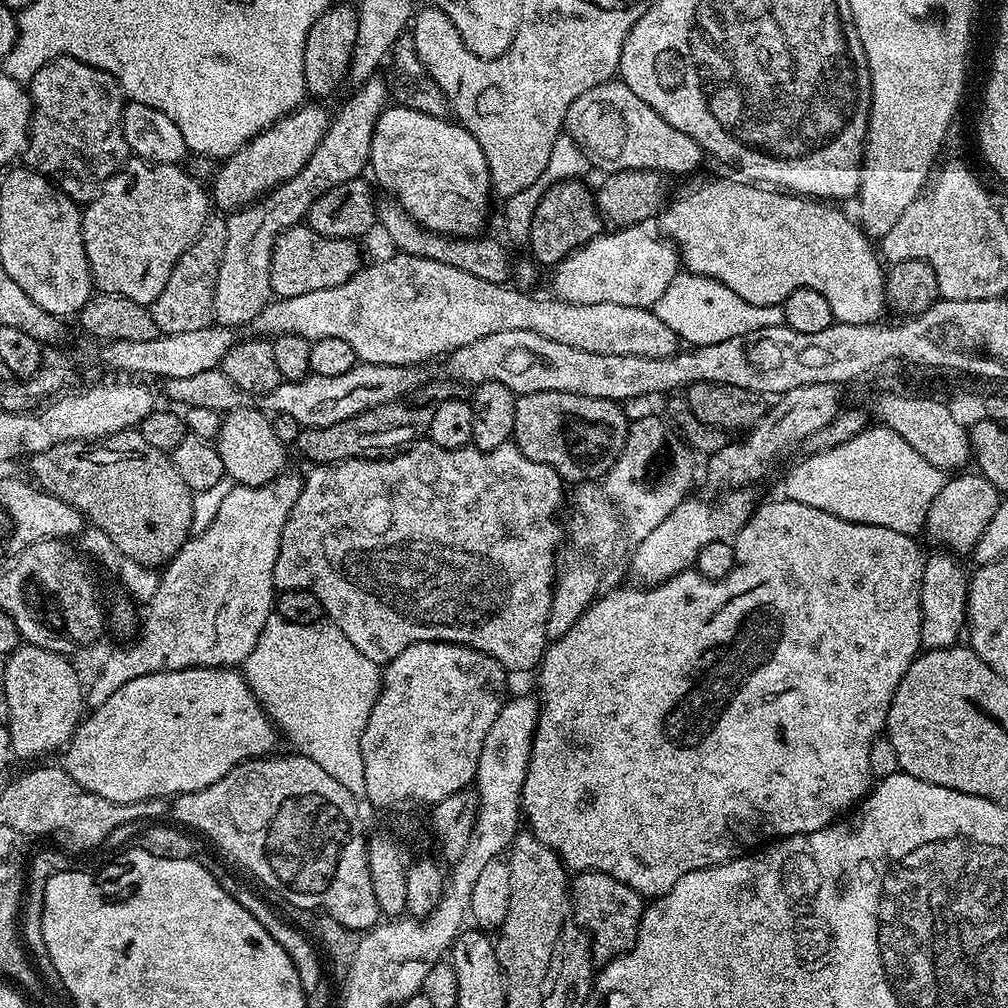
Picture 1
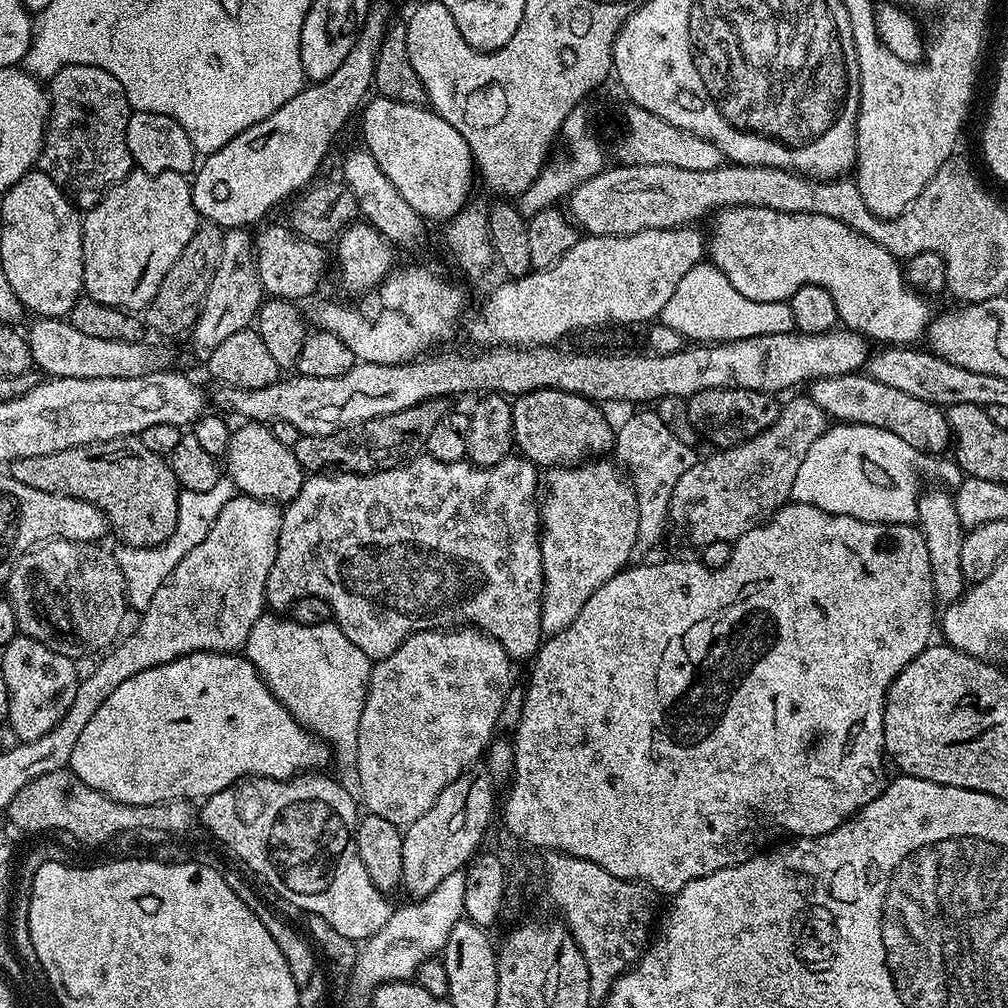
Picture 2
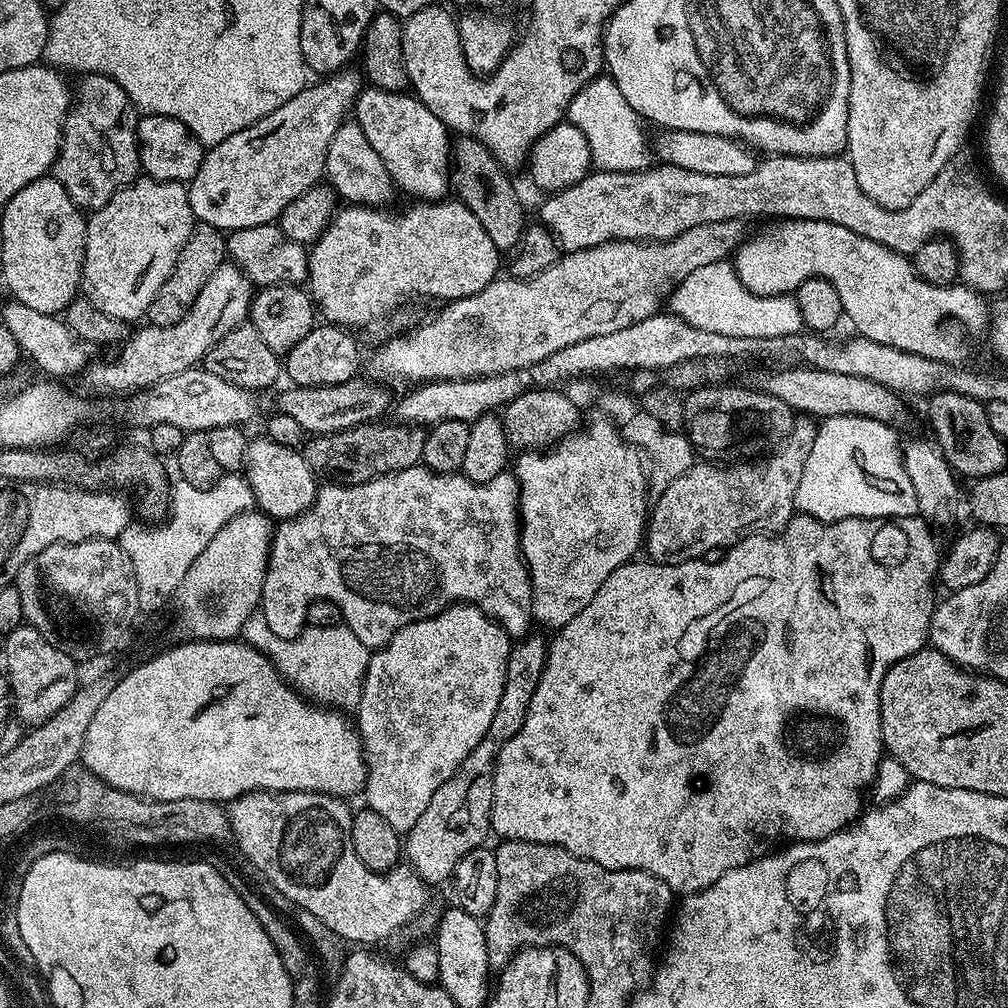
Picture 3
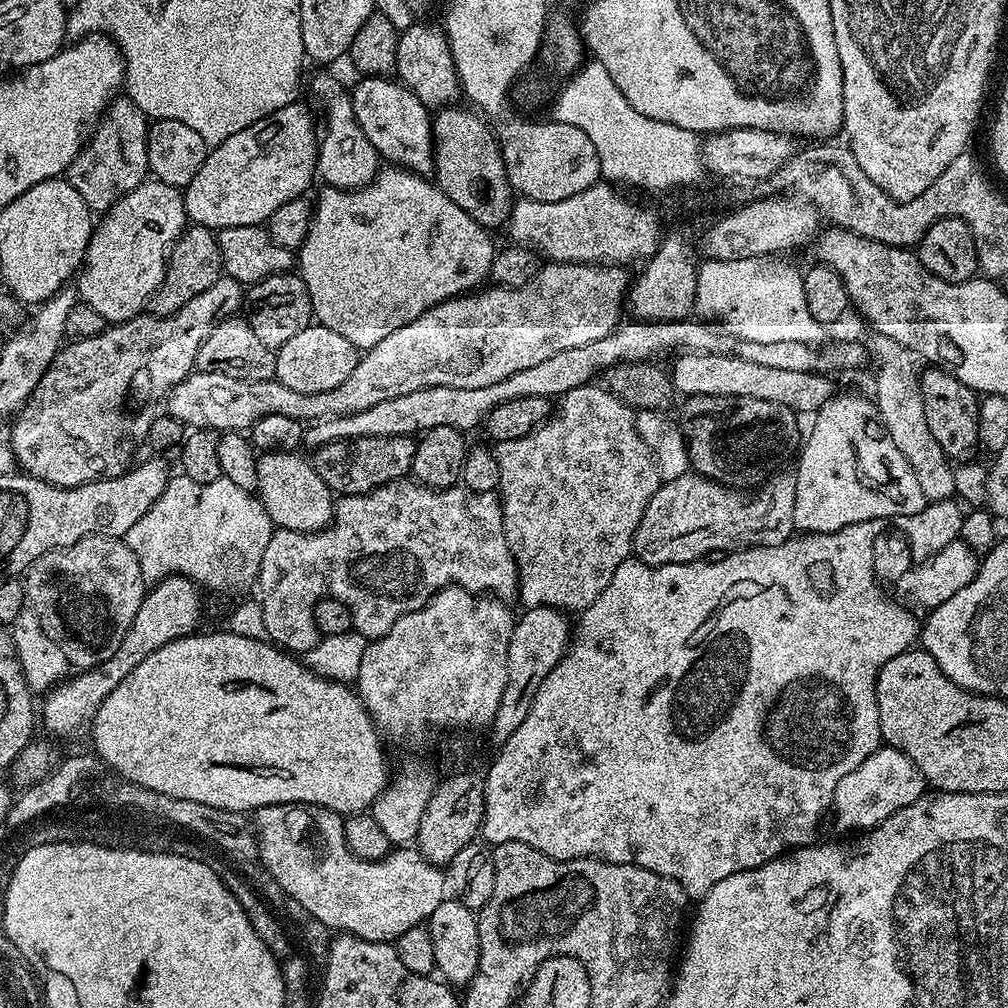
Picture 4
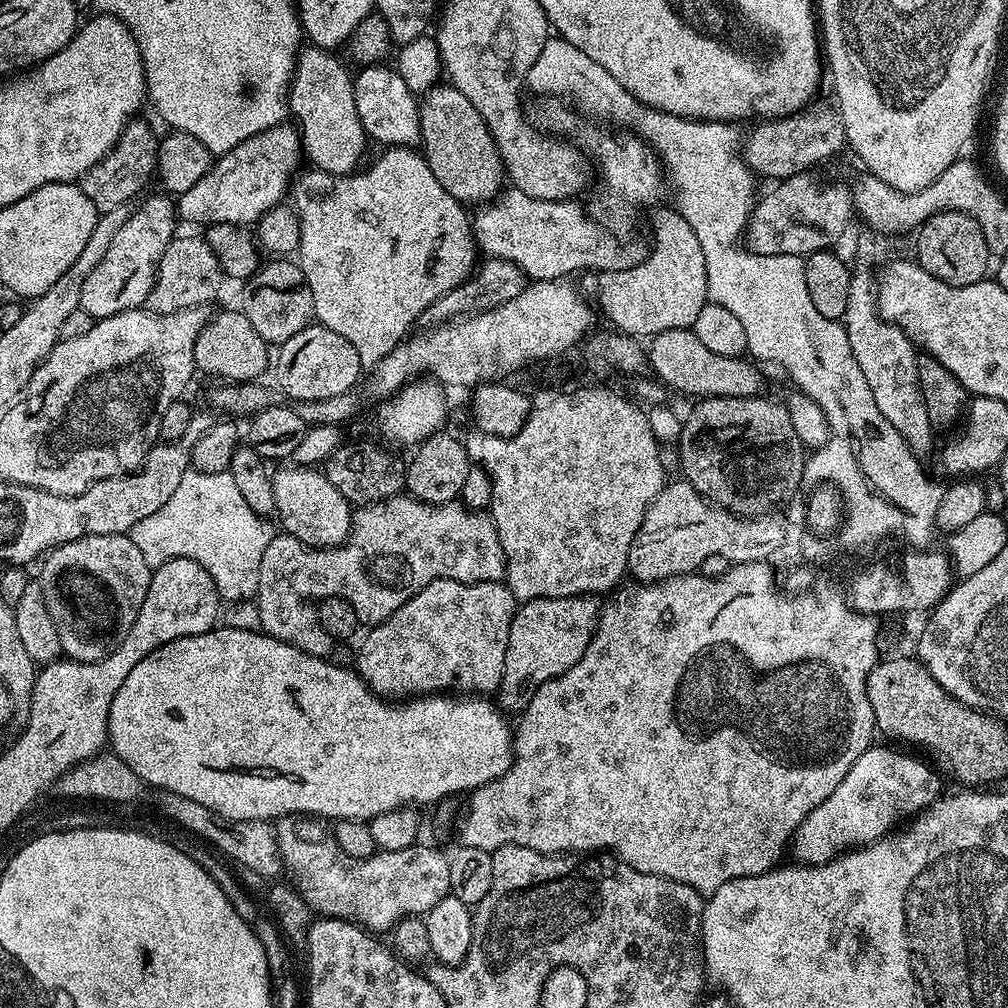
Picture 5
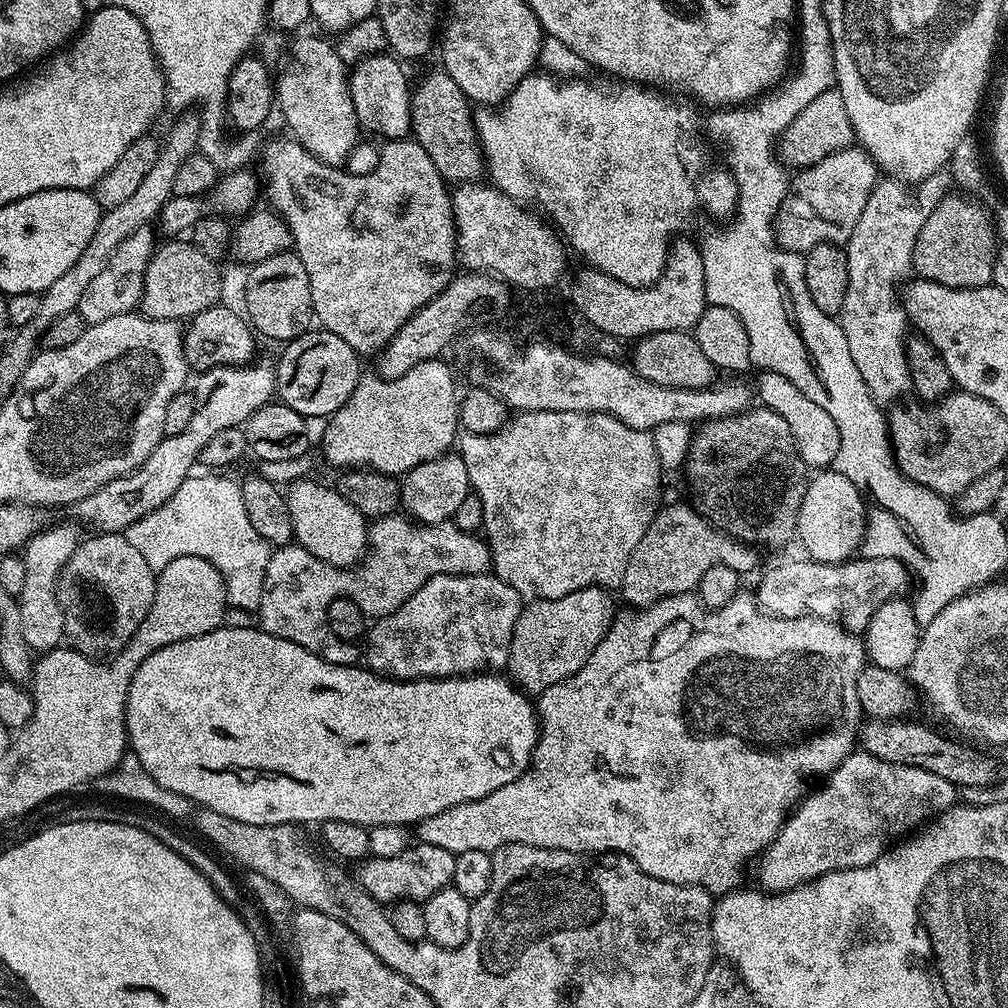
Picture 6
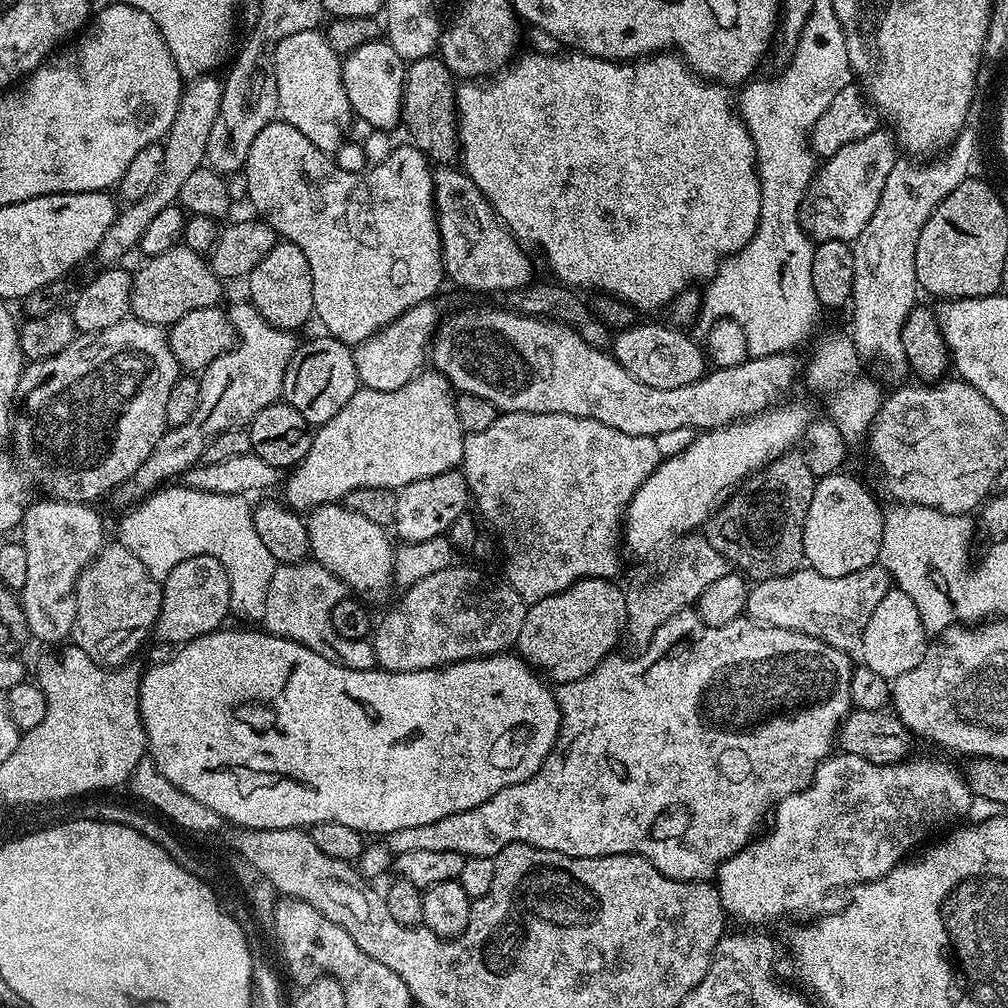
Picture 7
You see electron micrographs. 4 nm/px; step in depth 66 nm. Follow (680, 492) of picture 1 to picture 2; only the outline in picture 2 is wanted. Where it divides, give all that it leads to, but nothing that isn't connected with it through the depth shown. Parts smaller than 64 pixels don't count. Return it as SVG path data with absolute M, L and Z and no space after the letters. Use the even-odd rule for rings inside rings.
M642 408L635 412L638 413L628 417L621 426L619 424L614 434L615 459L632 481L641 514L639 536L628 560L634 566L643 563L649 557L650 550L659 542L665 526L668 526L669 502L674 486L698 462L695 447L683 444L667 428L655 409Z

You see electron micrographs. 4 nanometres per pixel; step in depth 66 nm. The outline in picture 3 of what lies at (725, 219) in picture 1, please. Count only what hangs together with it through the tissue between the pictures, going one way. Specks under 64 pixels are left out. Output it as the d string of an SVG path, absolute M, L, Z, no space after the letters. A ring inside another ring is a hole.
M781 219L777 228L770 232L764 233L757 240L751 238L745 239L740 247L734 253L734 267L736 269L736 277L742 282L742 286L746 286L746 290L750 290L759 296L782 296L785 294L795 293L797 288L802 286L808 279L826 279L833 284L837 290L838 296L841 298L841 306L843 315L846 320L856 327L855 331L859 335L870 338L874 342L882 342L882 346L894 346L903 352L910 354L918 354L922 358L930 358L937 360L943 364L963 365L964 359L972 352L972 343L976 339L983 337L987 333L990 323L990 304L987 304L985 297L981 293L976 292L973 288L965 286L963 283L957 282L947 284L946 286L934 286L930 282L926 282L916 273L916 265L905 253L895 252L886 246L882 246L878 242L870 242L870 238L862 238L858 234L854 234L854 230L846 230L846 226L838 226L834 222L826 222L825 220L786 220Z

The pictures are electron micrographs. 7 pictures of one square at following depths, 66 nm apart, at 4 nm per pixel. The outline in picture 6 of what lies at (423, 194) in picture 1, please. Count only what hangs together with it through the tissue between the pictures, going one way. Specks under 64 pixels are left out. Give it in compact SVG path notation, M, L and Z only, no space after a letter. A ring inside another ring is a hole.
M391 54L368 56L351 69L348 78L359 127L373 128L385 141L405 139L412 126L410 80L408 84L400 67L401 61Z

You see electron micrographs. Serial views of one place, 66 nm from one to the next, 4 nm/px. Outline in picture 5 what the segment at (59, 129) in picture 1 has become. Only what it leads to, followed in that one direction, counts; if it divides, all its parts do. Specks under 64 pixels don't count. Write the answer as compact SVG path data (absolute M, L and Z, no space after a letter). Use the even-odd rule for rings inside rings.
M140 119L129 120L116 145L78 181L86 198L90 198L90 202L94 202L97 213L109 212L118 206L135 201L141 195L139 192L147 186L148 179L151 176L153 179L156 172L158 135L156 136L155 130L146 121Z

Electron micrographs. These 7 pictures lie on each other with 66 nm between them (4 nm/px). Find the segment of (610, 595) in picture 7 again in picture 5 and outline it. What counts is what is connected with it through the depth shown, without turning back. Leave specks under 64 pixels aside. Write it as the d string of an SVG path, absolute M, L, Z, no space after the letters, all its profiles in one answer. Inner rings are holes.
M571 596L570 598L534 598L523 601L517 607L514 618L510 622L510 642L506 646L506 666L502 670L502 682L498 689L498 704L505 713L523 713L524 707L534 698L538 686L547 680L558 678L586 654L586 646L590 646L592 635L596 632L596 622L601 605L595 604L592 596Z

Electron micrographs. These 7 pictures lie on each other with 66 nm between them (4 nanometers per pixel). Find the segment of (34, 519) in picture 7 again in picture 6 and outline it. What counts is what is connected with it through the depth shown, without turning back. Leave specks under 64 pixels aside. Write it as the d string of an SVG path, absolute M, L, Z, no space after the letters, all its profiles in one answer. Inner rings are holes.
M56 524L45 532L44 529L37 531L22 549L26 562L26 583L22 585L22 594L18 597L22 618L22 638L26 638L29 648L40 654L50 648L61 647L65 639L64 608L57 596L57 580L67 560L82 541L82 534L79 532L81 529L73 524Z

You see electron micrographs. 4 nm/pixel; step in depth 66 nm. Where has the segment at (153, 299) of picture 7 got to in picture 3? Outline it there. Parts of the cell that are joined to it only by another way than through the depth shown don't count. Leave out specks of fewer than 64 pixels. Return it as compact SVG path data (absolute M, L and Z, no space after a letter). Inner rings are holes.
M197 223L186 246L180 251L174 270L168 275L166 282L162 282L162 290L158 290L154 302L150 302L147 323L158 328L174 326L174 322L181 320L190 310L190 306L194 306L198 294L202 294L202 286L210 282L210 274L214 274L214 270L218 270L218 266L225 263L225 260L225 233L212 225Z

